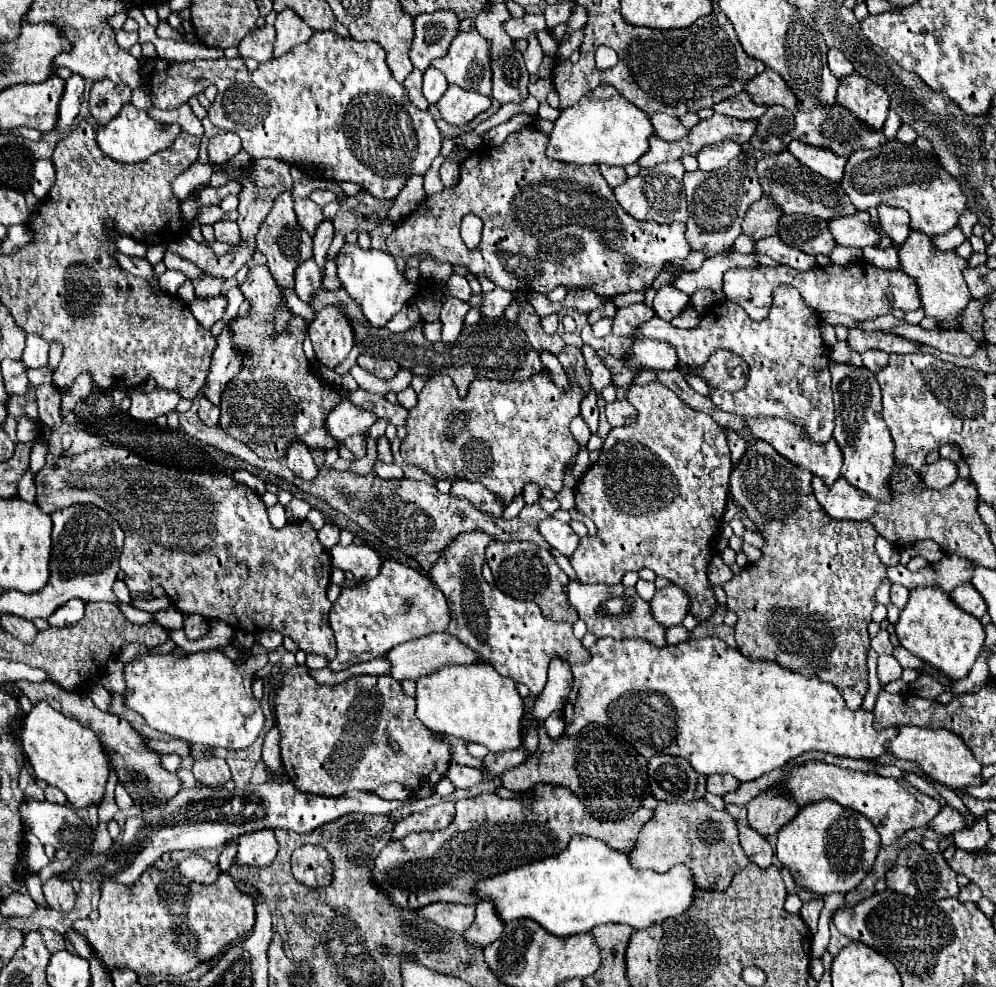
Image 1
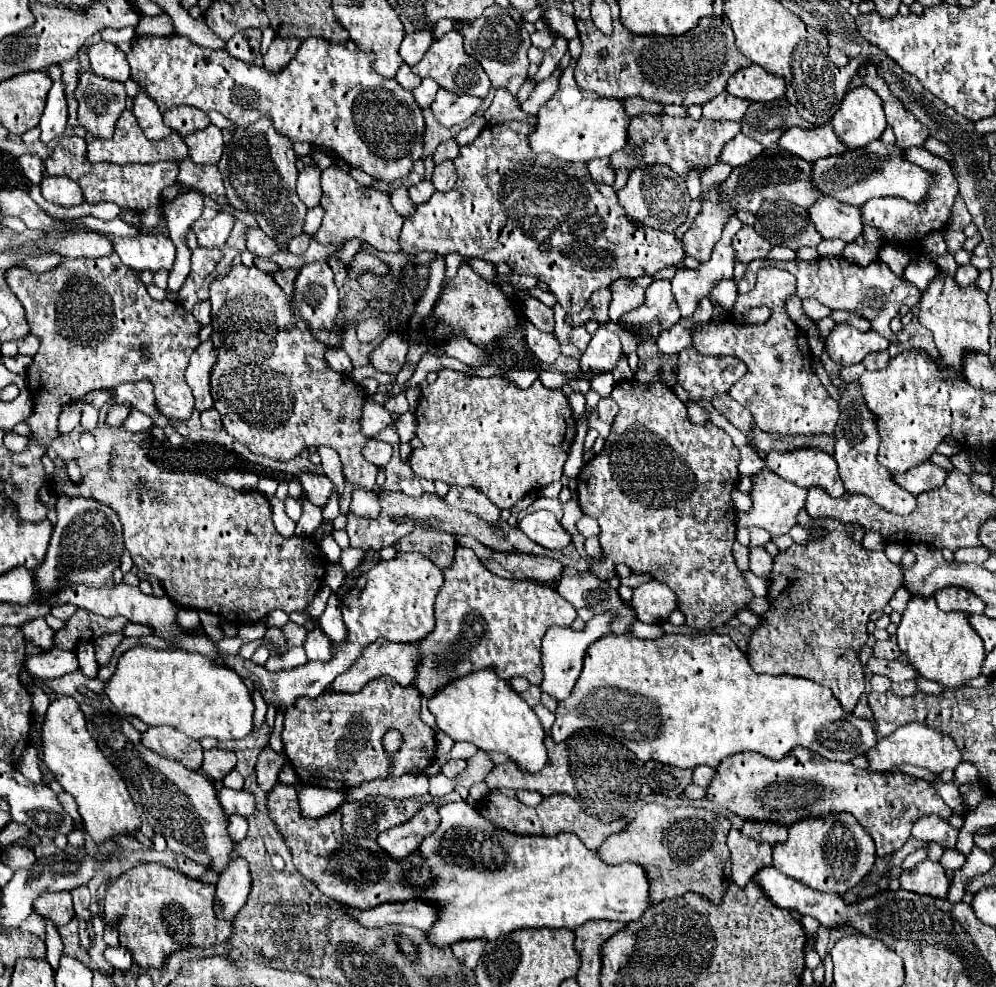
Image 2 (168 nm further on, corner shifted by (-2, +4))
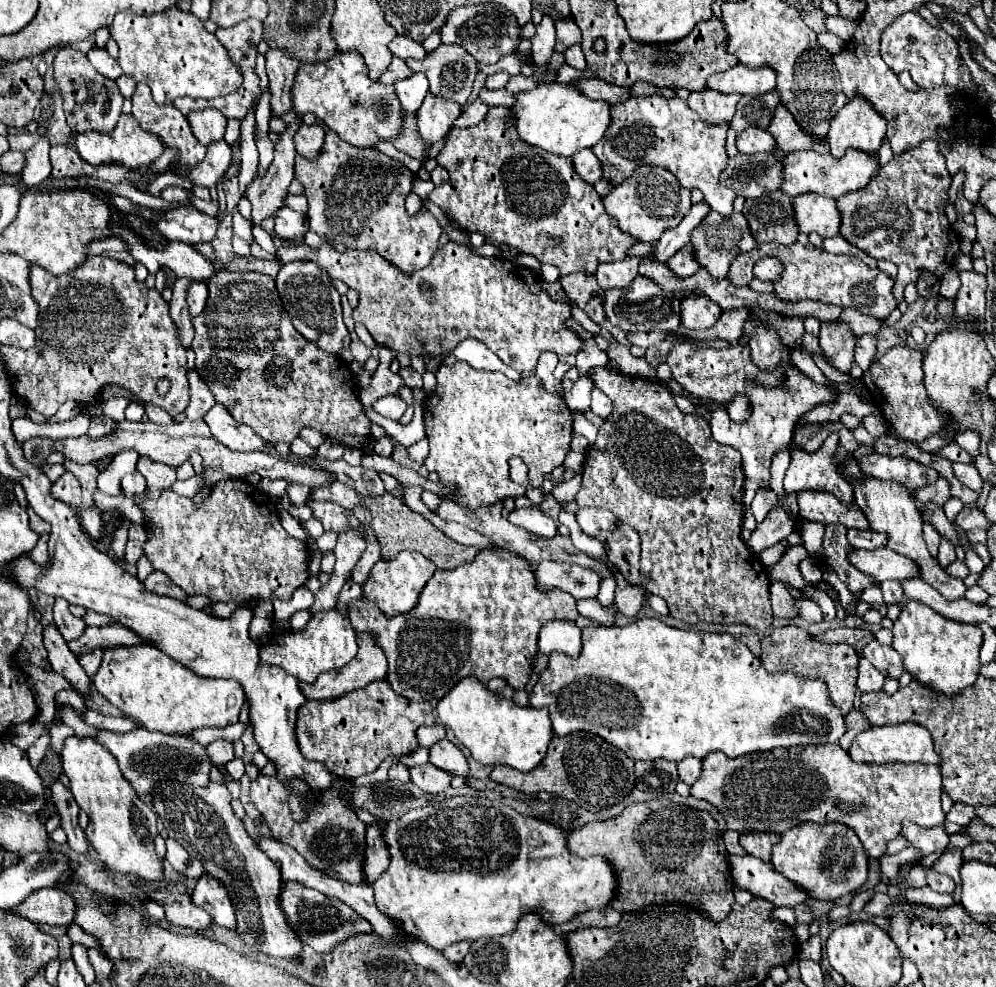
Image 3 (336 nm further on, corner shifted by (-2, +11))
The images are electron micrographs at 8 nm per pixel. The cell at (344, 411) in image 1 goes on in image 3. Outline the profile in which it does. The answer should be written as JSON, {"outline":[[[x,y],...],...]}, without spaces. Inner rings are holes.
{"outline":[[[383,396],[373,404],[373,410],[377,414],[391,418],[391,420],[401,420],[401,416],[405,414],[405,408],[407,408],[407,404],[397,396]]]}

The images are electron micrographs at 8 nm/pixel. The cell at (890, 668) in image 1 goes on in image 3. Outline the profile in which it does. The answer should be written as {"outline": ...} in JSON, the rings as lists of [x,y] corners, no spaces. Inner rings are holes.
{"outline":[[[859,660],[859,678],[857,678],[857,688],[861,692],[877,692],[885,684],[885,676],[875,670],[867,660]]]}

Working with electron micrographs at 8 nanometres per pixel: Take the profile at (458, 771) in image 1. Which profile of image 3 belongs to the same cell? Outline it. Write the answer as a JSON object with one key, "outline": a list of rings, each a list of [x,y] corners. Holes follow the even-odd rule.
{"outline":[[[447,738],[437,742],[431,748],[429,762],[435,764],[437,768],[453,772],[457,776],[467,776],[469,774],[469,764],[467,764],[467,758],[463,756],[461,748],[457,744],[453,744],[451,740],[447,740]]]}

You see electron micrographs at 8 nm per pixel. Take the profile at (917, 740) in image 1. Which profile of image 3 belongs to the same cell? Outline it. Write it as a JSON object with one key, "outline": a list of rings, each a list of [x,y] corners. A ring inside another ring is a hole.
{"outline":[[[905,722],[895,726],[873,726],[867,732],[861,732],[851,750],[849,756],[855,762],[871,762],[871,764],[883,764],[883,762],[923,762],[923,764],[941,764],[941,756],[933,746],[933,738],[927,732],[927,728]]]}

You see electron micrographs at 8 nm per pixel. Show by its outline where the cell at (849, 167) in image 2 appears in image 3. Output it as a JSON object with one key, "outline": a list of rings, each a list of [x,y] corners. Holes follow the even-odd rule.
{"outline":[[[849,148],[843,158],[833,158],[831,154],[819,154],[815,150],[805,150],[805,152],[791,152],[783,160],[785,164],[785,180],[783,180],[783,192],[789,196],[799,196],[799,194],[819,194],[819,196],[829,196],[829,198],[839,198],[847,192],[855,192],[859,188],[865,188],[879,172],[879,156],[877,154],[867,154],[867,152],[857,152],[855,148]]]}

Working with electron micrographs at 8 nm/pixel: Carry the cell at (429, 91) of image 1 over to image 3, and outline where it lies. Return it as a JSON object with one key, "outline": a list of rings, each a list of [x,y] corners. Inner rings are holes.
{"outline":[[[413,74],[411,78],[405,78],[405,80],[397,80],[395,84],[395,90],[397,90],[397,96],[401,100],[401,108],[403,108],[403,114],[413,114],[419,110],[427,90],[429,90],[429,82],[423,74]]]}

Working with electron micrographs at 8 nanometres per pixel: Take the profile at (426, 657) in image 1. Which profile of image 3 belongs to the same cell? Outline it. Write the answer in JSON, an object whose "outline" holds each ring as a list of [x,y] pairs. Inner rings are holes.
{"outline":[[[357,632],[357,644],[359,644],[359,654],[355,656],[355,660],[351,660],[351,664],[345,664],[339,670],[323,672],[313,684],[307,684],[307,682],[299,684],[303,688],[303,694],[307,696],[307,700],[333,700],[333,698],[343,696],[345,692],[363,688],[369,682],[383,680],[387,676],[387,672],[389,672],[387,656],[385,656],[383,648],[379,648],[379,644],[375,640],[375,634],[371,634],[371,632]]]}

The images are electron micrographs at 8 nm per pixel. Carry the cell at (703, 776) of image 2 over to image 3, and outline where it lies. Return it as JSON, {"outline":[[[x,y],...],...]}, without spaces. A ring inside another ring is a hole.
{"outline":[[[687,758],[687,760],[681,760],[679,762],[679,778],[683,782],[687,782],[689,786],[695,784],[695,780],[701,776],[701,766],[703,766],[703,760],[699,758]]]}

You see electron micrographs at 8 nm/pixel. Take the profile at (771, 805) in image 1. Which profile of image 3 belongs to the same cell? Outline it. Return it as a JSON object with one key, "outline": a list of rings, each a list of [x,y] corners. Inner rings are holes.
{"outline":[[[745,832],[741,834],[741,846],[751,854],[761,860],[771,860],[771,848],[781,840],[779,834],[775,832]]]}

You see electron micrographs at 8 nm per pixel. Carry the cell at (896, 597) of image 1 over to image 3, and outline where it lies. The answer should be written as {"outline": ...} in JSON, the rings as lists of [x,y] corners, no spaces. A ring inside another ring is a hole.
{"outline":[[[883,582],[881,584],[881,590],[883,590],[883,600],[885,600],[885,604],[901,604],[903,600],[905,600],[905,592],[903,592],[903,588],[901,588],[901,584],[899,582]]]}

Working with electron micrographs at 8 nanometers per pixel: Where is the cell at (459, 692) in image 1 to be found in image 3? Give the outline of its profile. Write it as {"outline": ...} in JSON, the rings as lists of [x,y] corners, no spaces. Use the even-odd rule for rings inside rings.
{"outline":[[[475,676],[463,678],[459,684],[455,684],[455,688],[449,690],[447,696],[443,696],[443,700],[439,700],[437,716],[439,716],[441,724],[445,728],[451,728],[453,734],[457,736],[457,740],[471,750],[475,760],[479,760],[481,764],[507,764],[519,772],[529,772],[535,766],[539,766],[539,762],[545,758],[547,744],[553,738],[547,708],[523,708],[523,706],[515,704],[511,698],[491,692],[487,688],[487,684],[479,682],[479,678],[475,678]]]}

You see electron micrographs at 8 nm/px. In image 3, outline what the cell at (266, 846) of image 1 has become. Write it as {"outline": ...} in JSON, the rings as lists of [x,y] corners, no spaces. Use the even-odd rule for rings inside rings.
{"outline":[[[201,876],[193,890],[193,902],[205,912],[209,912],[215,924],[231,928],[231,930],[237,928],[233,902],[221,880],[211,876]]]}

